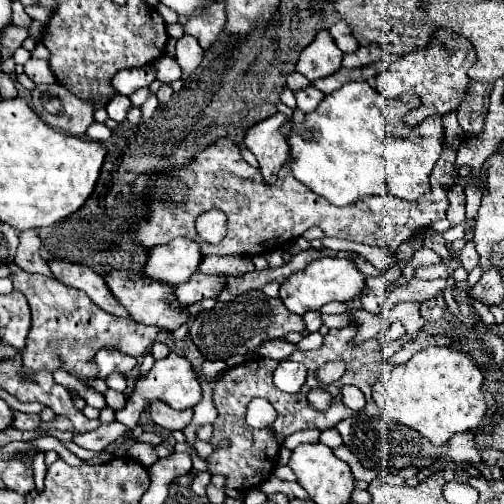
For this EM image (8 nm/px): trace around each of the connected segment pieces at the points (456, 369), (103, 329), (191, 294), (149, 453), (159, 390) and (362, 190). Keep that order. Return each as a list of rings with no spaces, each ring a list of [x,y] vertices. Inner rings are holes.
[[[426,347],[404,365],[398,365],[390,373],[382,375],[374,385],[374,399],[379,410],[378,415],[420,431],[434,445],[444,445],[450,441],[454,433],[476,431],[482,427],[486,417],[486,401],[482,387],[484,387],[484,373],[468,353],[458,351],[456,347]]]
[[[10,263],[8,269],[12,271],[10,279],[14,283],[14,289],[26,297],[32,315],[30,337],[26,349],[22,351],[24,369],[56,371],[62,367],[68,373],[78,375],[80,379],[96,379],[92,359],[100,349],[118,349],[124,355],[138,357],[156,341],[156,335],[162,331],[158,327],[144,327],[130,319],[110,315],[108,311],[94,305],[94,301],[86,293],[66,287],[54,277],[28,273],[16,263]]]
[[[194,273],[190,277],[190,281],[176,285],[174,287],[174,293],[178,297],[178,303],[190,305],[190,303],[196,303],[196,301],[206,299],[206,297],[218,297],[222,285],[224,285],[224,281],[218,275],[212,277],[212,275]]]
[[[134,443],[134,445],[128,449],[128,455],[130,455],[134,461],[138,461],[140,465],[144,465],[146,469],[148,469],[150,465],[154,465],[156,459],[158,459],[158,455],[156,455],[156,451],[154,451],[154,445],[150,445],[150,443]]]
[[[170,353],[168,357],[158,359],[158,361],[154,363],[154,367],[152,367],[146,375],[138,375],[136,381],[134,381],[134,391],[132,391],[132,395],[130,395],[130,399],[128,399],[126,409],[122,409],[122,413],[116,415],[118,421],[122,421],[124,425],[130,425],[130,427],[134,429],[134,427],[138,425],[138,419],[140,419],[142,409],[144,409],[146,405],[150,405],[150,401],[156,401],[156,399],[168,403],[168,405],[174,407],[174,409],[194,407],[194,405],[202,399],[202,389],[200,389],[198,377],[196,377],[192,365],[190,365],[184,357],[180,357],[180,355],[176,355],[176,353]]]
[[[346,83],[342,89],[326,95],[316,111],[296,125],[288,137],[290,155],[294,157],[292,175],[310,187],[316,195],[326,197],[336,207],[346,207],[364,195],[392,195],[406,201],[416,201],[420,193],[430,189],[430,173],[444,151],[444,125],[442,115],[428,117],[422,125],[408,127],[402,117],[418,107],[418,97],[402,95],[398,99],[382,97],[370,83]]]

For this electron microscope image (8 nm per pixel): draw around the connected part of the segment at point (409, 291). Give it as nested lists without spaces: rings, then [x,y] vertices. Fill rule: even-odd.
[[[412,279],[408,285],[404,285],[400,289],[392,289],[386,297],[392,303],[402,303],[402,301],[422,303],[422,301],[426,301],[430,297],[436,297],[444,287],[446,287],[446,279],[434,279],[434,281]]]

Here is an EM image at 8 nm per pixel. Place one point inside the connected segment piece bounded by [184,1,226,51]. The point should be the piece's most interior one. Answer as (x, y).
(206, 29)

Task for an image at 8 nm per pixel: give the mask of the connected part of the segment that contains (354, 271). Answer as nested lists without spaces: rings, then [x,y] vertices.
[[[320,257],[320,259],[314,259],[304,271],[292,273],[288,277],[288,281],[280,287],[280,299],[284,301],[288,311],[296,315],[304,315],[306,311],[320,309],[322,305],[332,303],[332,301],[342,301],[342,303],[350,301],[352,297],[364,293],[366,289],[364,281],[366,277],[356,267],[354,261],[340,259],[340,257]]]

